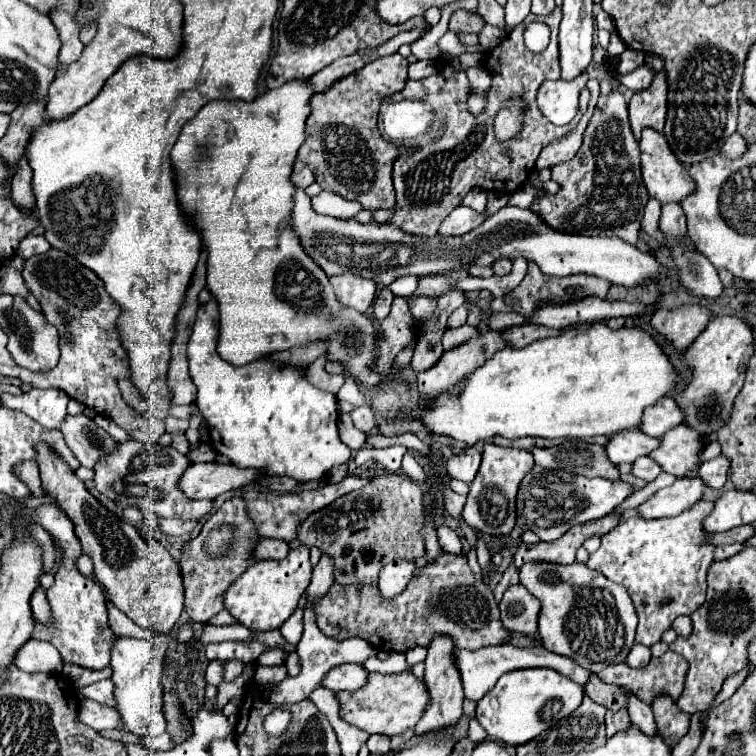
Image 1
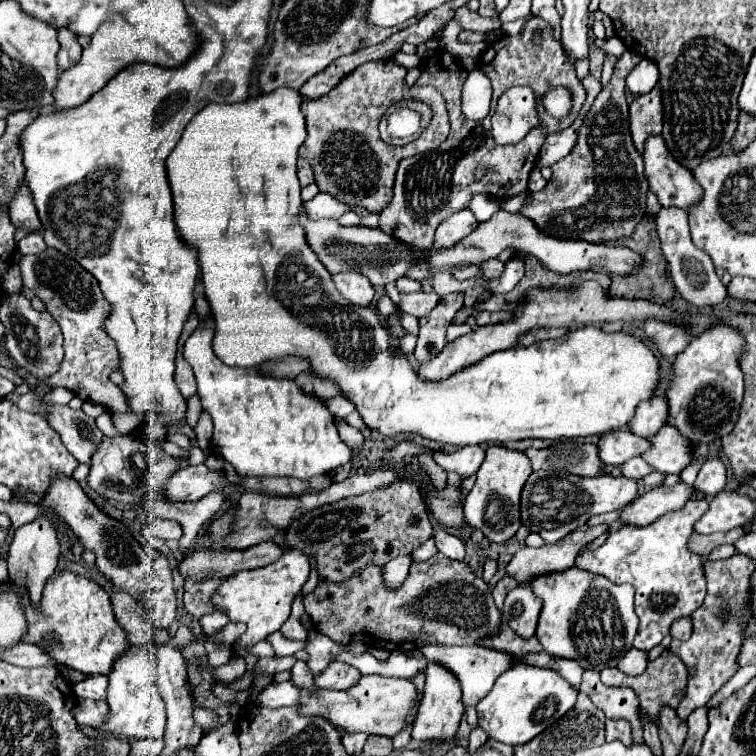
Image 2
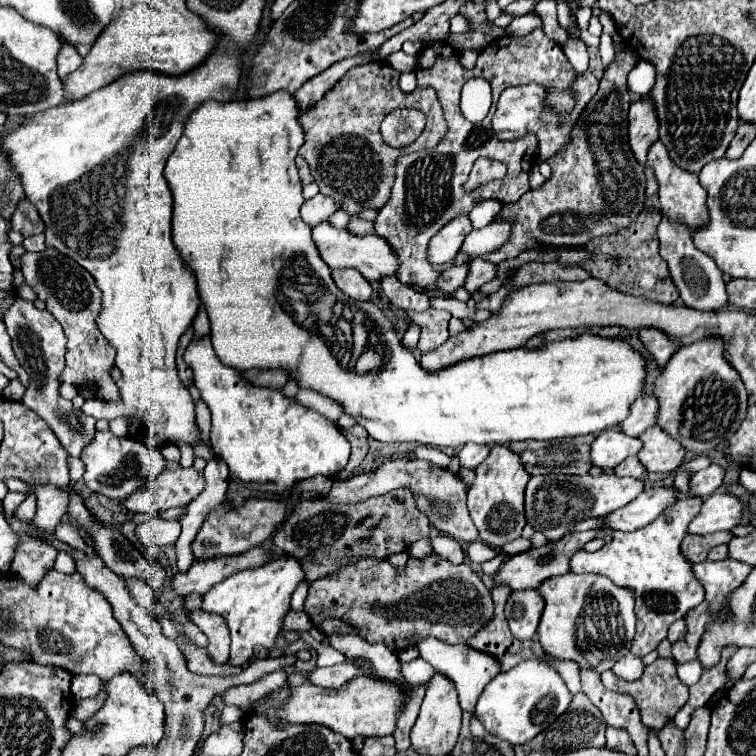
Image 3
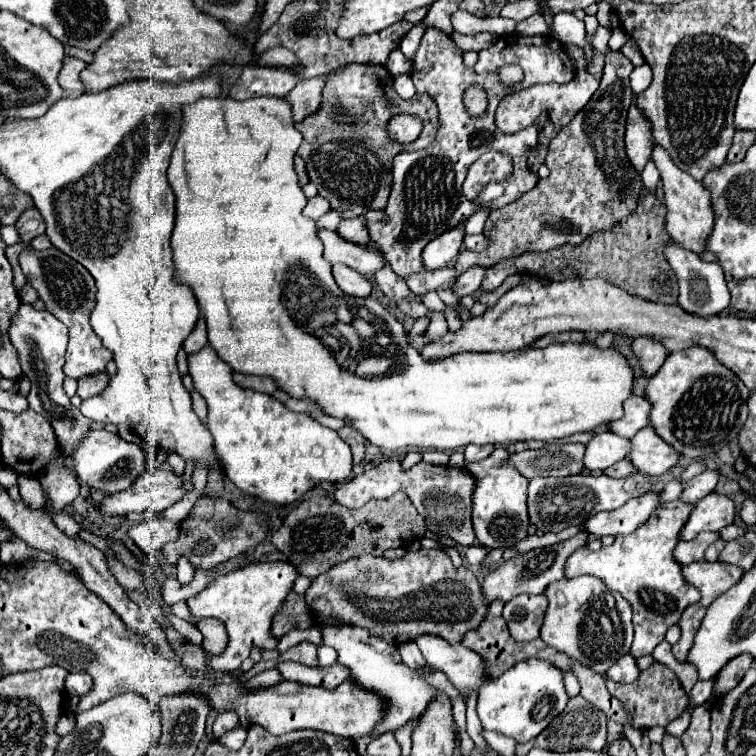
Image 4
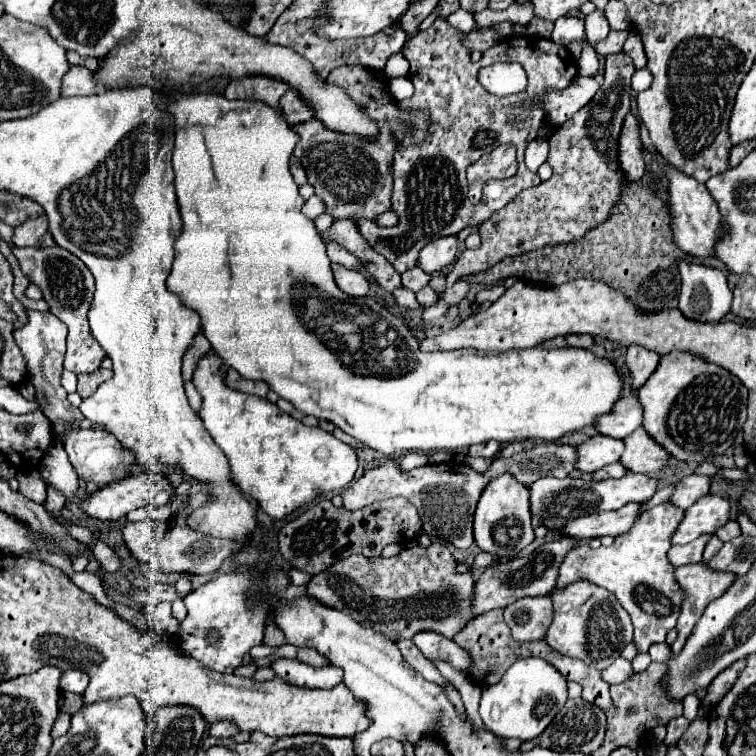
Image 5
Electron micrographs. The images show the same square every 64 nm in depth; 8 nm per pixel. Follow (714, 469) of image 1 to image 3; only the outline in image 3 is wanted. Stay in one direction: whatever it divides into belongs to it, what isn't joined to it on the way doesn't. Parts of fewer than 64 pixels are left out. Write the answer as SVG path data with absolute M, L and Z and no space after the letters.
M710 464L708 468L696 472L690 480L690 492L694 496L712 496L724 482L724 468L720 464Z

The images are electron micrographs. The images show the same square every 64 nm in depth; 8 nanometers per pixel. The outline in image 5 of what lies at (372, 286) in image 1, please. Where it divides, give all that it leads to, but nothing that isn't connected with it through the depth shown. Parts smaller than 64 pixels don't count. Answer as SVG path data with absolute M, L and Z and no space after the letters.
M332 264L332 272L334 272L334 280L338 284L338 288L342 292L346 292L348 296L366 296L370 290L370 282L366 280L366 276L358 270L348 270L342 264Z

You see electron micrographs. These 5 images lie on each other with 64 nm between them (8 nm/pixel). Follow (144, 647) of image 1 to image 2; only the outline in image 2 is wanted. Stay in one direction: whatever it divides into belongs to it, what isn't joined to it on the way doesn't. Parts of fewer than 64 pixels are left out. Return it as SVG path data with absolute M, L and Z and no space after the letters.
M128 644L128 648L114 660L114 668L108 676L108 706L110 718L106 726L98 730L98 738L104 738L102 732L114 732L122 736L138 738L162 738L166 726L166 712L160 694L156 692L156 656L152 656L152 648L140 648Z

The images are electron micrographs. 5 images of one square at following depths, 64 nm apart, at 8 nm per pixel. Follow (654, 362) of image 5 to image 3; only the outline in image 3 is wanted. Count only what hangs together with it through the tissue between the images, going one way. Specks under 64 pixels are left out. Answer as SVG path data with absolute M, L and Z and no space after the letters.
M642 328L640 338L648 350L648 354L658 362L658 366L666 366L672 354L680 348L680 344L672 342L672 338L666 332L660 332L656 328Z

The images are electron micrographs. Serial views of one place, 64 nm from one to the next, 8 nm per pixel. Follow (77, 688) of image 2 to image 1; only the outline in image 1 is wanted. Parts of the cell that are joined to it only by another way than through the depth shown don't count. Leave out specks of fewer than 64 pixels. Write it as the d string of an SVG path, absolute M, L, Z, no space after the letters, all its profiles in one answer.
M100 680L92 686L80 688L80 692L90 700L96 700L96 702L106 704L110 708L116 708L116 700L112 700L112 680Z

